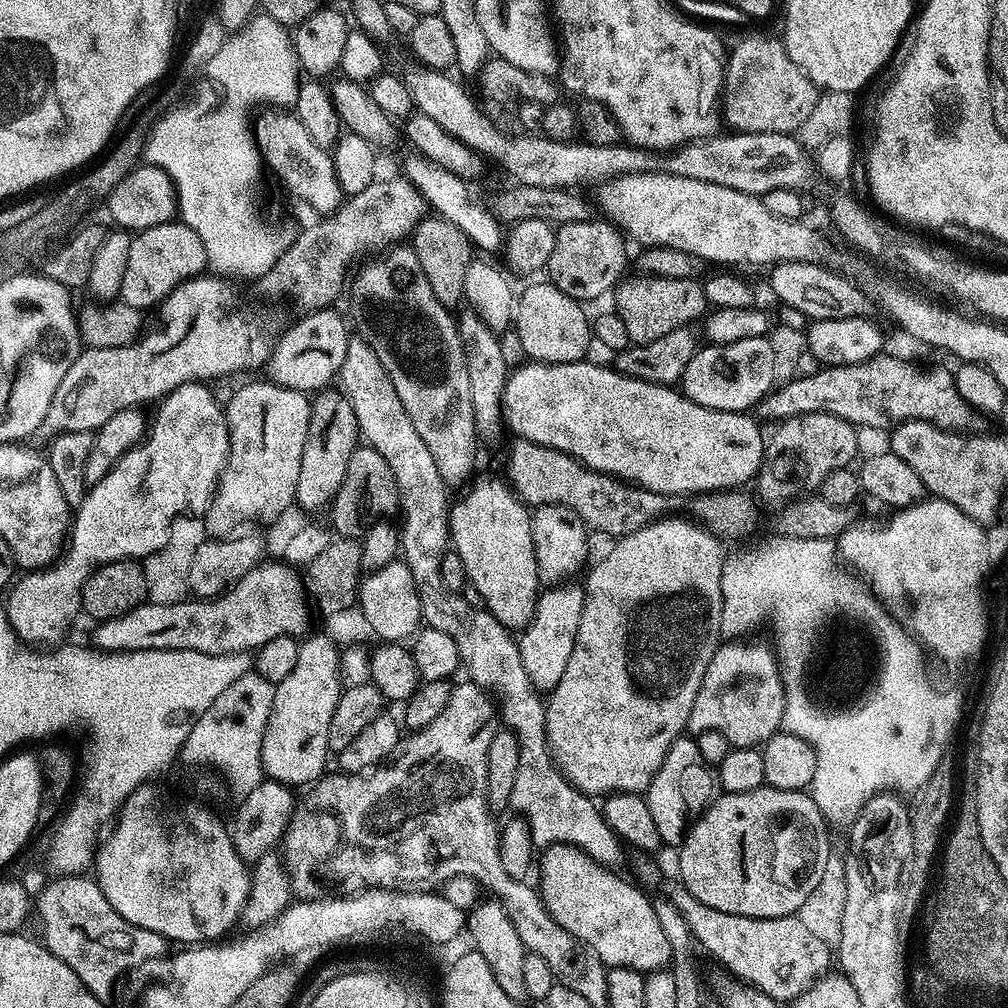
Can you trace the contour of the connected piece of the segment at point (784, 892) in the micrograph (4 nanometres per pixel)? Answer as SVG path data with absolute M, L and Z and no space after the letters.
M765 786L758 790L746 790L745 792L724 792L717 795L712 803L705 808L700 819L689 828L683 844L679 845L679 883L683 884L690 894L694 894L694 898L698 898L698 902L712 906L714 910L722 910L726 914L742 914L746 918L782 918L783 916L797 915L802 902L809 897L810 890L813 890L814 886L818 884L818 880L822 878L822 872L830 853L828 827L830 827L829 821L820 812L819 806L812 800L807 791L791 792L790 790L778 790Z

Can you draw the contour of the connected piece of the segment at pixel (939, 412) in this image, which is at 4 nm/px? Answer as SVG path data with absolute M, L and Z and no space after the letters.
M881 354L871 356L869 360L863 360L857 364L820 366L814 374L796 376L791 379L769 392L758 405L758 412L769 416L772 422L788 420L791 416L801 416L811 412L829 412L842 417L853 426L865 424L868 428L891 430L907 420L925 420L946 432L968 432L971 429L974 409L972 405L964 401L962 394L958 394L955 375L949 369L947 372L944 368L928 368L923 372L922 369L915 368L914 365L907 364L896 356Z

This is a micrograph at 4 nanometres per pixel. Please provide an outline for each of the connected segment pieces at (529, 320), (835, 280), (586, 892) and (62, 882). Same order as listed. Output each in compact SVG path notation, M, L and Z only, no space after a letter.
M550 282L532 284L519 293L514 313L514 331L522 342L522 350L529 361L541 364L575 364L583 361L594 337L590 316L584 313L581 301L562 294Z
M782 262L771 265L768 276L768 284L772 287L772 292L777 296L777 301L786 306L794 306L794 310L802 310L802 314L808 316L809 321L829 320L830 318L858 318L859 316L871 317L874 312L872 299L862 290L858 290L856 284L837 272L831 272L829 268L823 268L817 264L807 264L806 262Z
M554 844L545 847L543 852L544 857L541 860L539 857L538 860L538 868L540 864L538 891L540 897L544 899L548 913L564 930L574 934L576 940L590 946L590 950L594 950L594 954L598 954L598 958L602 958L602 962L608 968L632 968L636 972L647 974L659 972L671 965L669 939L665 937L653 901L644 893L647 891L643 887L623 880L616 870L609 870L597 860L590 859L579 848L572 847L571 844Z
M60 874L49 879L45 889L35 897L34 920L40 923L38 936L50 954L62 958L62 962L82 978L82 986L105 1002L111 1001L112 987L123 972L161 959L170 948L162 934L126 922L126 918L106 902L100 885L88 874Z

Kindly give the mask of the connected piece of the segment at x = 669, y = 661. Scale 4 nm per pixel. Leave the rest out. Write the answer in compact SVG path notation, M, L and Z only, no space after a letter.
M672 514L667 518L654 520L642 526L628 536L621 536L616 544L596 565L591 565L588 582L583 583L584 605L582 618L578 622L578 634L574 642L574 651L570 653L570 662L566 662L566 670L562 674L562 682L552 689L546 700L544 713L546 714L546 738L548 748L552 751L552 758L560 768L560 773L579 790L586 792L593 798L603 797L614 792L647 793L654 774L662 766L666 754L678 737L685 731L688 724L690 706L702 684L706 674L706 666L710 666L710 658L714 658L716 649L722 643L720 627L722 626L722 566L726 559L726 552L720 549L721 541L714 533L708 531L703 524L695 519L679 520L679 515Z

